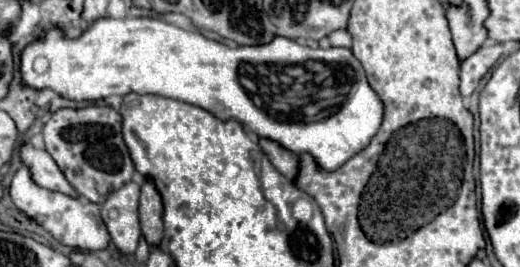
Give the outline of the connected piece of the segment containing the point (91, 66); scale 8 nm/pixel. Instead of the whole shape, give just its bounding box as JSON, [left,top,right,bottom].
[19,18,383,172]

